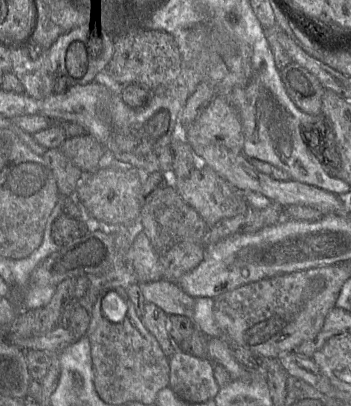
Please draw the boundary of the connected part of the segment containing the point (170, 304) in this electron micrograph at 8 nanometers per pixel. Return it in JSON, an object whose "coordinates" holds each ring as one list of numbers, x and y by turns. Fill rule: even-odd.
{"coordinates":[[161,279,141,284,146,302,155,304,168,315,181,315,193,319,195,299,185,293,177,283]]}

